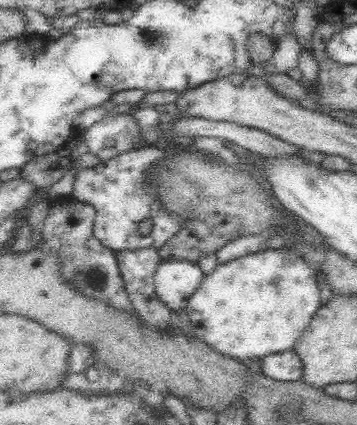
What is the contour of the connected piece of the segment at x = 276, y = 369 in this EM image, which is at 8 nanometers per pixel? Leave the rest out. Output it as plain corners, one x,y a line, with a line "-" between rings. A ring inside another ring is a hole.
287,350
261,358
263,375
281,381
299,381
303,375
301,358
295,351

